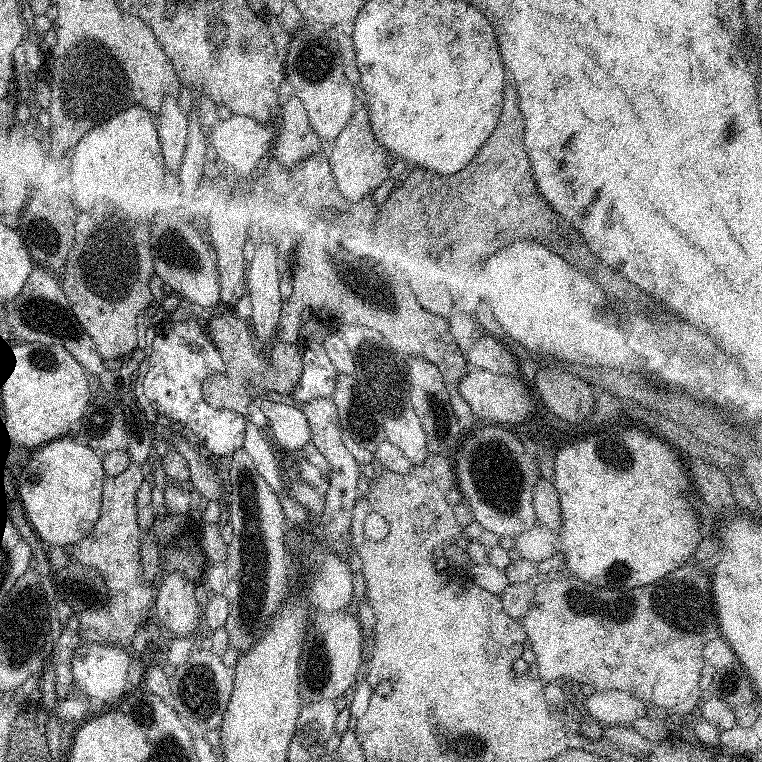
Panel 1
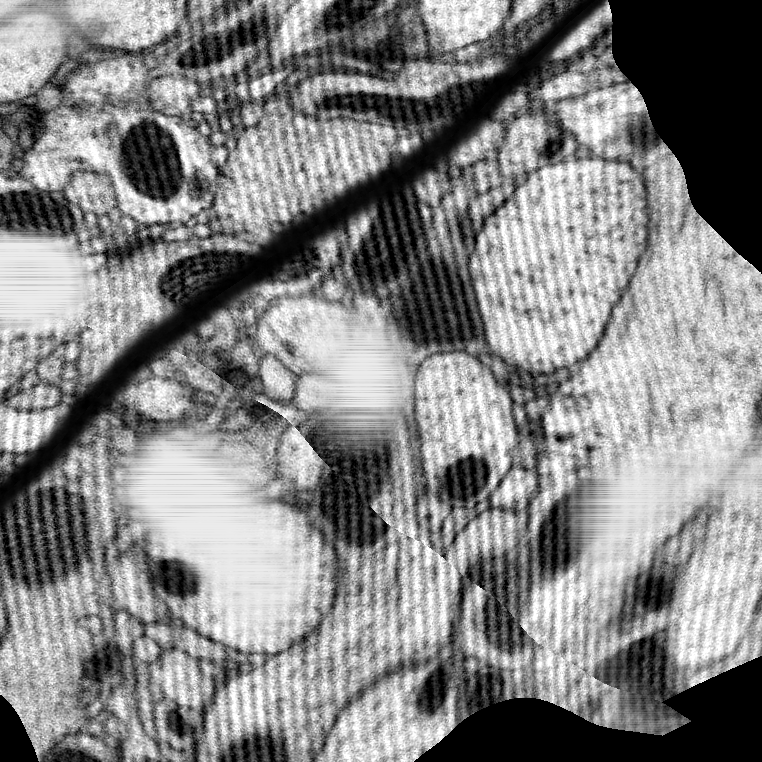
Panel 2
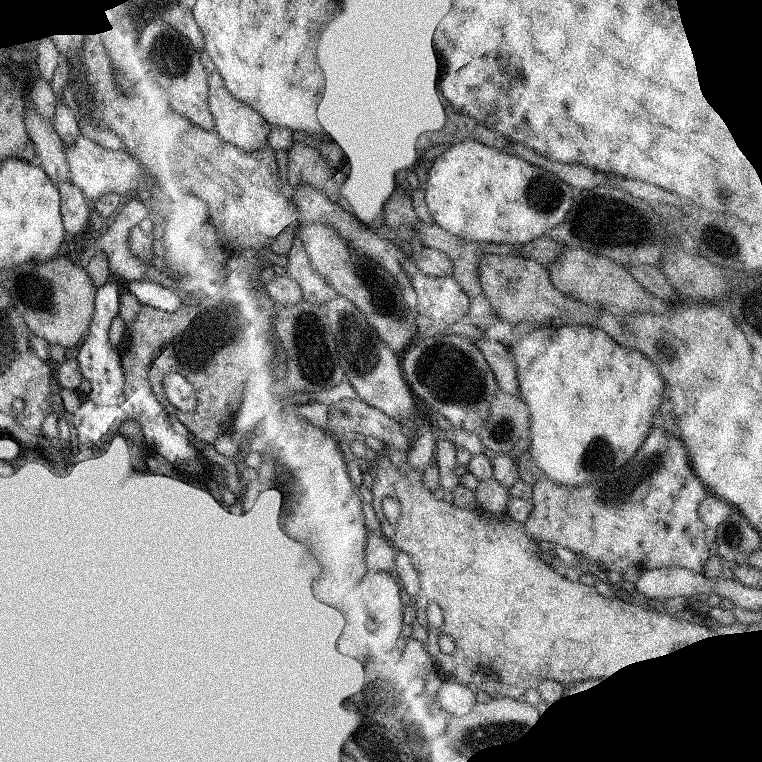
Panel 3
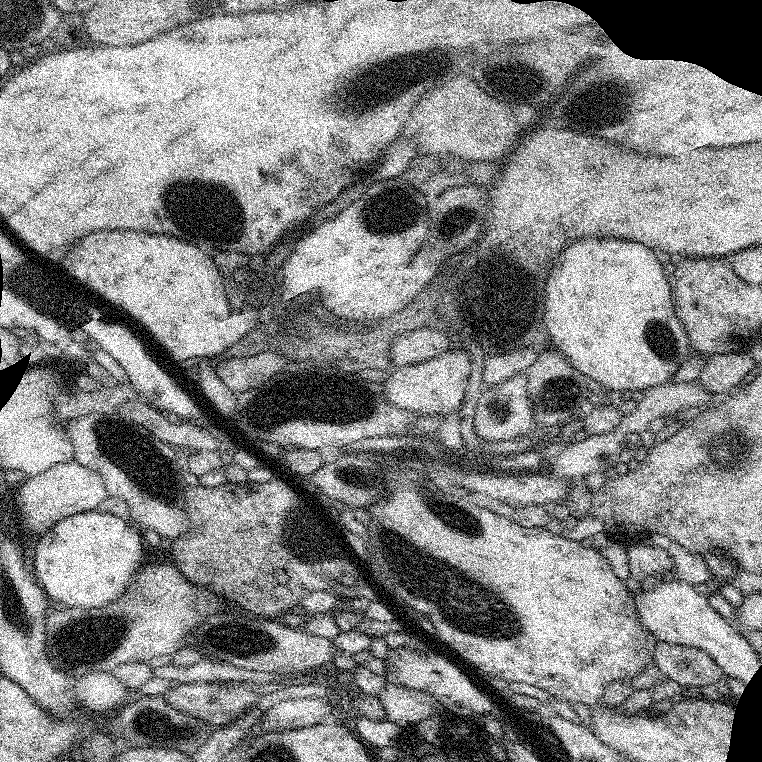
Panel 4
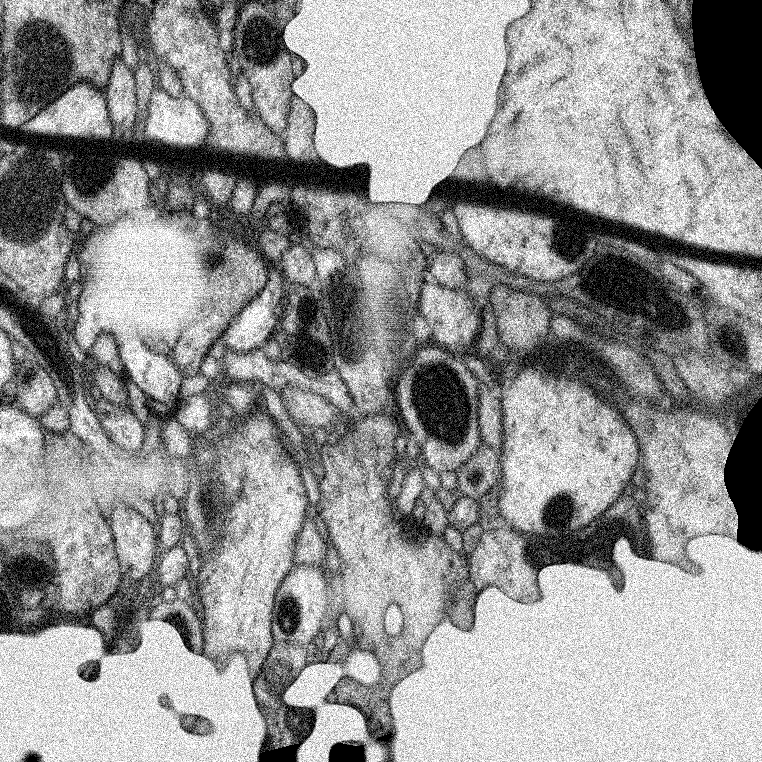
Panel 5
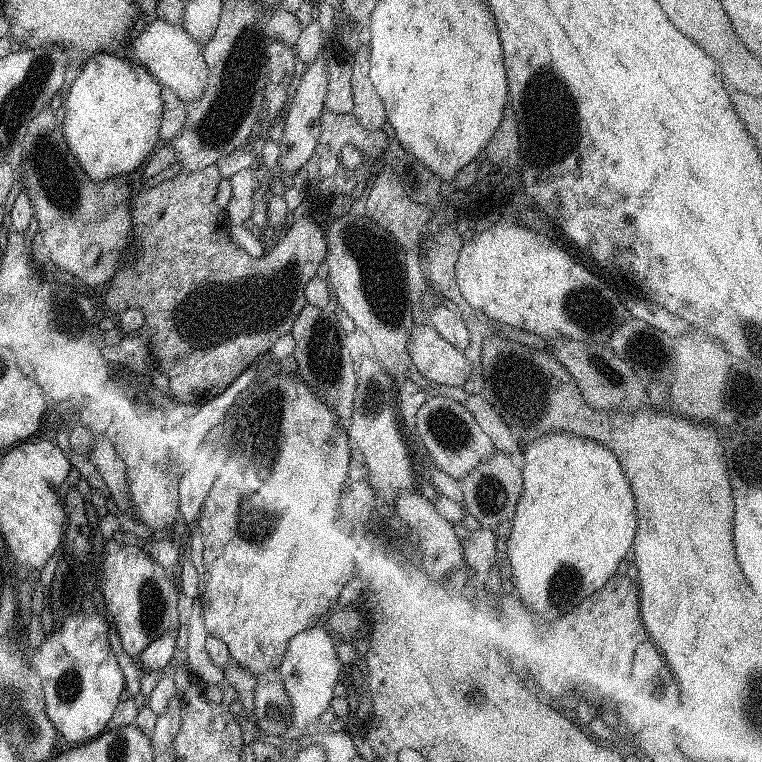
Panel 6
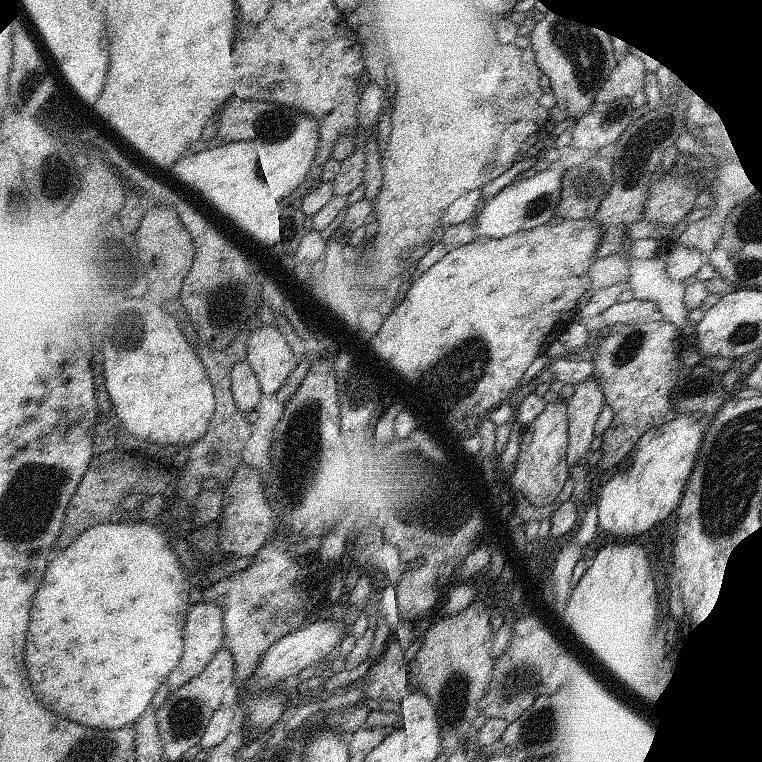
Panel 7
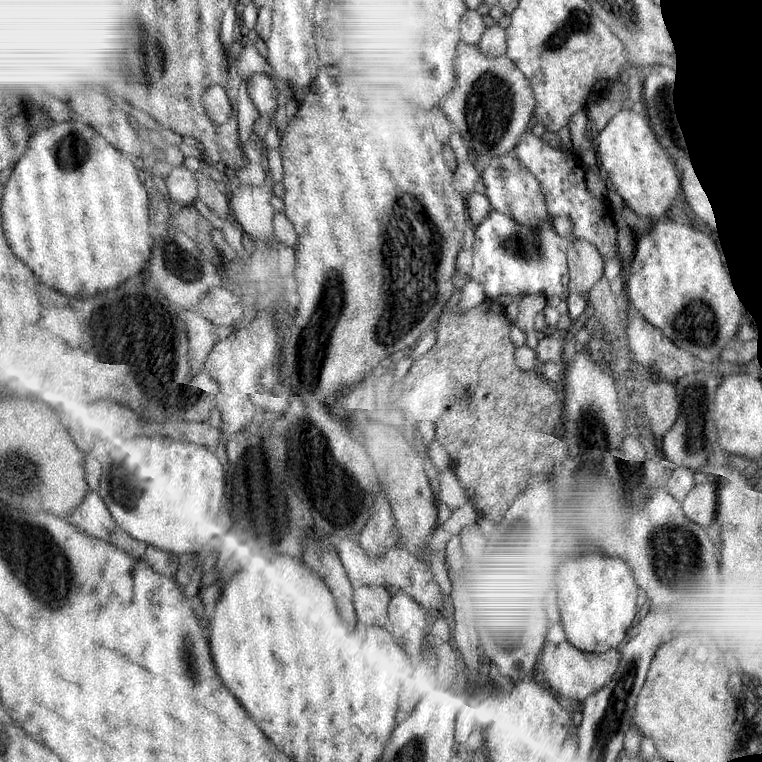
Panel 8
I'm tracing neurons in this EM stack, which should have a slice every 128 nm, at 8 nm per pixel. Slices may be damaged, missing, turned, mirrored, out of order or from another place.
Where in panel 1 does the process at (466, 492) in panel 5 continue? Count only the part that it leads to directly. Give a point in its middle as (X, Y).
(539, 543)

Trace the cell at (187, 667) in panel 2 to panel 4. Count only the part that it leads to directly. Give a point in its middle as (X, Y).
(749, 263)

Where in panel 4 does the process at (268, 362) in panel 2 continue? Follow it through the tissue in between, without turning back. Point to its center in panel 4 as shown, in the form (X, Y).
(505, 412)

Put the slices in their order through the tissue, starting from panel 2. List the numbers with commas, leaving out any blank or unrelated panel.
2, 8, 4, 6, 7, 3, 5, 1

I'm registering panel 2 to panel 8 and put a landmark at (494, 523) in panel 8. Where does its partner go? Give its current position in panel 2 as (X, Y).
(410, 133)

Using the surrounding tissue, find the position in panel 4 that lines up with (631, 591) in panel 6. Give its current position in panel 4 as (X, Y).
(687, 261)

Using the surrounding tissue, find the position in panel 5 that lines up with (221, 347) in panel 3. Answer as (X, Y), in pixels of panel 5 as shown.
(211, 279)

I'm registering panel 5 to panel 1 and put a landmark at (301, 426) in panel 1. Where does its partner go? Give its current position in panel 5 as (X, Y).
(255, 363)

